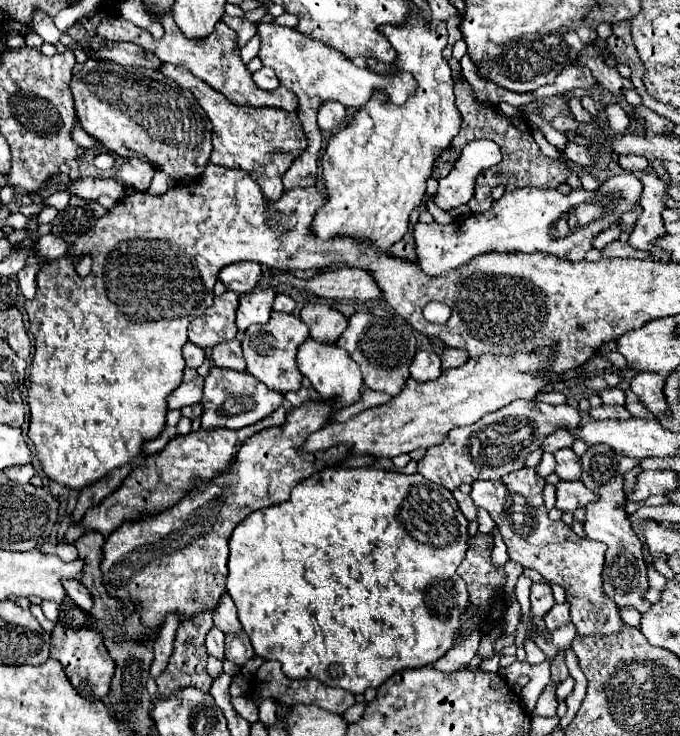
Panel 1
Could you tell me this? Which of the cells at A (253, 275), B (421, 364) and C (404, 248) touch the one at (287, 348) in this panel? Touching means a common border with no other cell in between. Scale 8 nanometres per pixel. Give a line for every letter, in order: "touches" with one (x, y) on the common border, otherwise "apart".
A: apart
B: apart
C: apart

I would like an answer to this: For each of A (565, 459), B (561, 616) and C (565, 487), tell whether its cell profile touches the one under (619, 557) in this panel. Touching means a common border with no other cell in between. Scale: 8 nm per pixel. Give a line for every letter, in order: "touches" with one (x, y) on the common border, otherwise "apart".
A: touches (582, 467)
B: apart
C: touches (589, 489)

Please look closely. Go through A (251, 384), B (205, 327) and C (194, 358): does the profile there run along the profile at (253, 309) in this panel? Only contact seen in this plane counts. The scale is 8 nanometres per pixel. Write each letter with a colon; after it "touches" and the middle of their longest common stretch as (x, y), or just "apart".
A: apart
B: touches (236, 313)
C: apart

